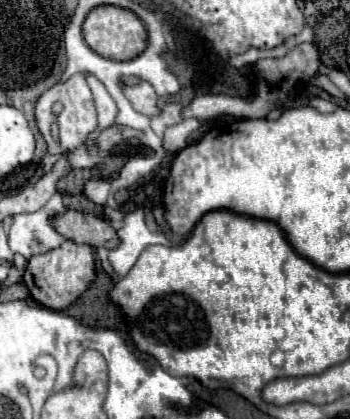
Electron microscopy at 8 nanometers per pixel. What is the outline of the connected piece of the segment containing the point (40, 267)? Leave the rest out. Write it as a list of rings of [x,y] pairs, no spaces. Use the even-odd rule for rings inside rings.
[[[65,240],[57,249],[32,256],[26,266],[23,282],[29,288],[31,296],[51,310],[67,310],[95,280],[95,255],[88,245],[78,245]],[[71,266],[71,272],[69,272]]]

